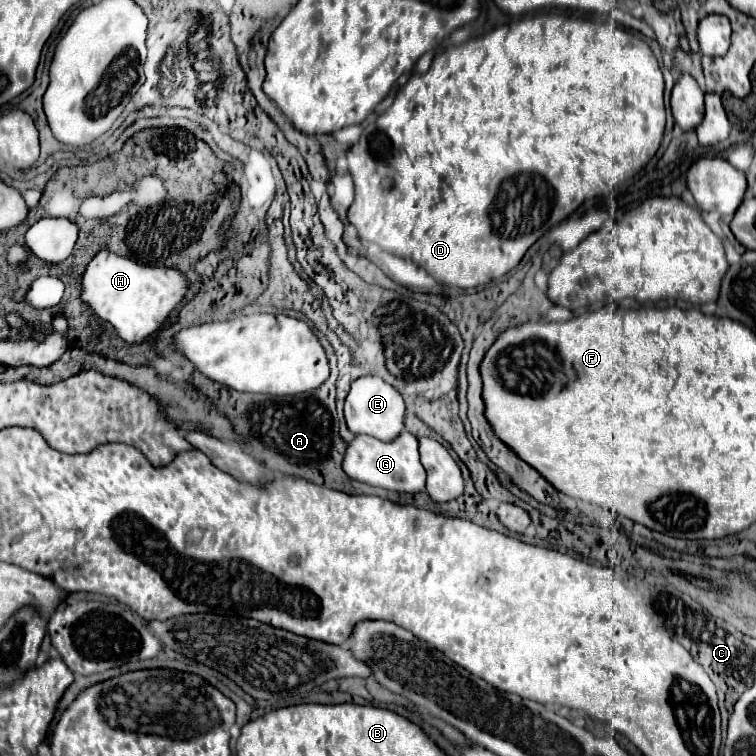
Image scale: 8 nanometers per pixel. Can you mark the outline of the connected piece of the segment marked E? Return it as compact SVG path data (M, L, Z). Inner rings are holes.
M358 377L352 387L350 393L346 397L344 403L344 417L348 423L348 429L356 435L372 435L380 441L392 441L400 431L404 431L404 399L402 395L388 385L386 381L382 381L380 377Z

